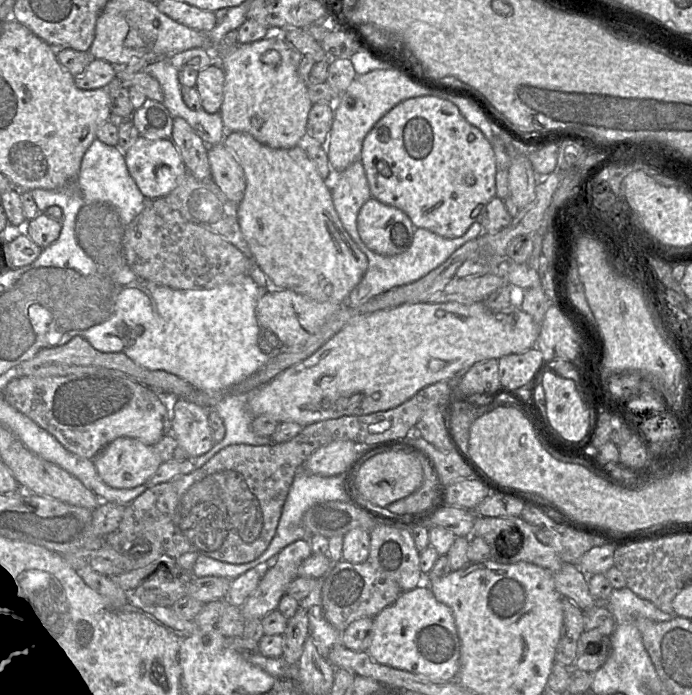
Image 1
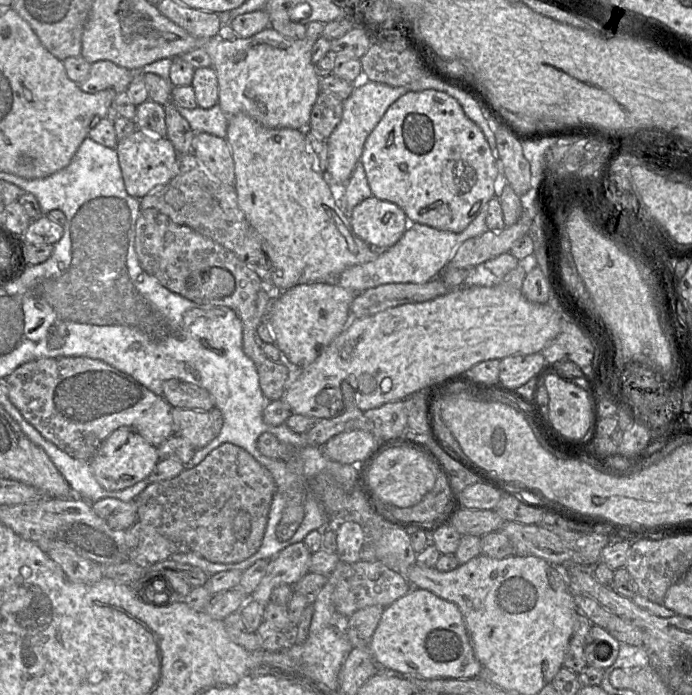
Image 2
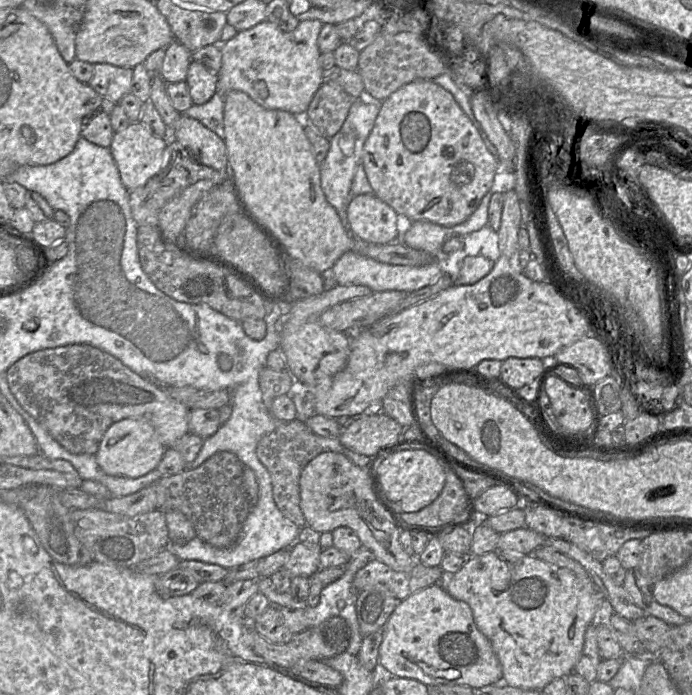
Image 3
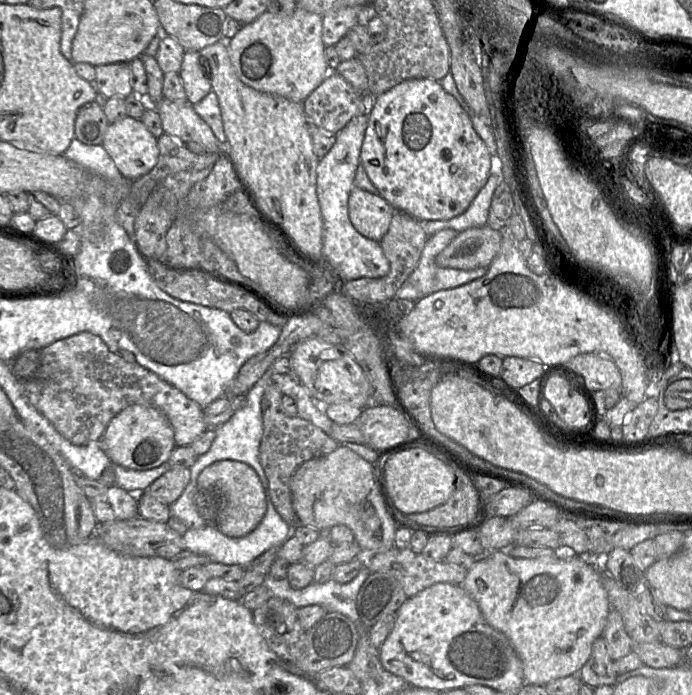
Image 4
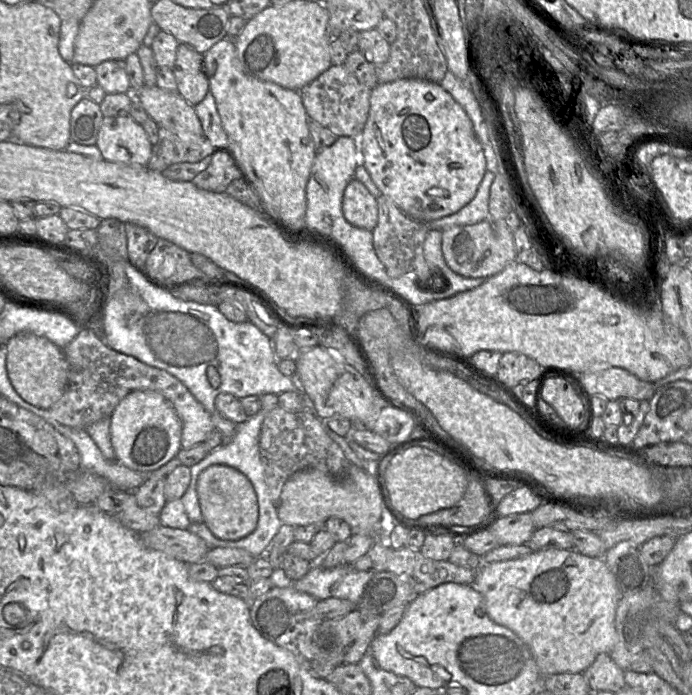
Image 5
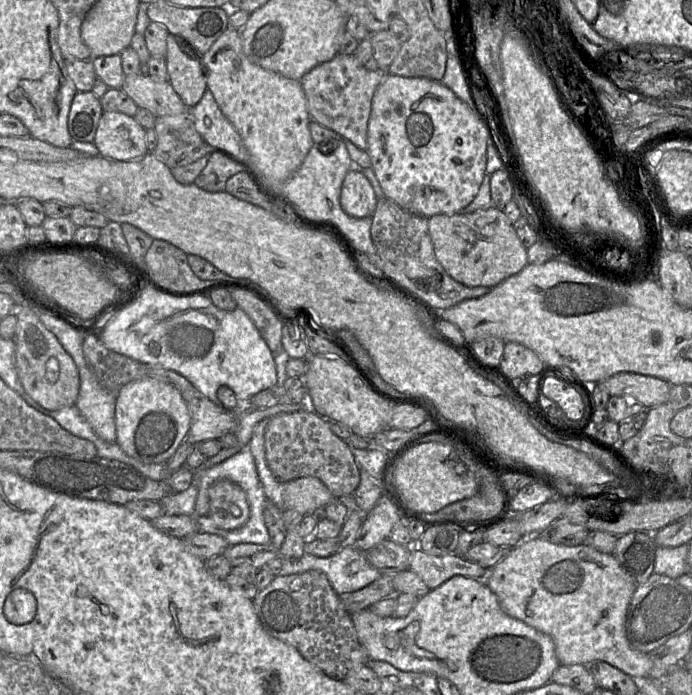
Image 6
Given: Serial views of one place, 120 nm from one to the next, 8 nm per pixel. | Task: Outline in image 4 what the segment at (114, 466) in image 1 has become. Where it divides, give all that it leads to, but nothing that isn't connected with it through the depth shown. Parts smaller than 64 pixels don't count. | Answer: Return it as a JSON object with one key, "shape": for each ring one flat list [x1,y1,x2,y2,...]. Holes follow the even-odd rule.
{"shape":[[133,404,118,413,109,422,100,443,112,463,133,470,159,467,176,447,174,430,166,415,146,404]]}

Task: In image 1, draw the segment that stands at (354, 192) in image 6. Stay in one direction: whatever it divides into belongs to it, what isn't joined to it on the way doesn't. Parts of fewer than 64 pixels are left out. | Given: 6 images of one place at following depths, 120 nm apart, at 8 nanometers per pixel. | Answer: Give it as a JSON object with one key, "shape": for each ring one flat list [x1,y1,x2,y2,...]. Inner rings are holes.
{"shape":[[372,197,357,216,357,230,362,242,373,252,384,256,406,251,415,229,403,211]]}

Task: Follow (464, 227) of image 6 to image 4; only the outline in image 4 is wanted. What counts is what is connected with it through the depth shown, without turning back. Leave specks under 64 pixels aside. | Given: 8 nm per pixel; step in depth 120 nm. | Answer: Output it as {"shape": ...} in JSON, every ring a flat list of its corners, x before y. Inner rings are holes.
{"shape":[[488,225,459,234,435,258,439,267,471,270,489,267,500,250,502,232]]}

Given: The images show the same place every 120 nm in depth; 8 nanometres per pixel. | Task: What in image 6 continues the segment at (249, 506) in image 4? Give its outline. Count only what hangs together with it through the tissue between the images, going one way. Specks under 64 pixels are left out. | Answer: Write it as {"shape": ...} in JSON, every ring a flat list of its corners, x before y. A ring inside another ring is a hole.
{"shape":[[222,479,208,490,208,515,224,530,242,527,249,519,250,507,245,491,236,483]]}

